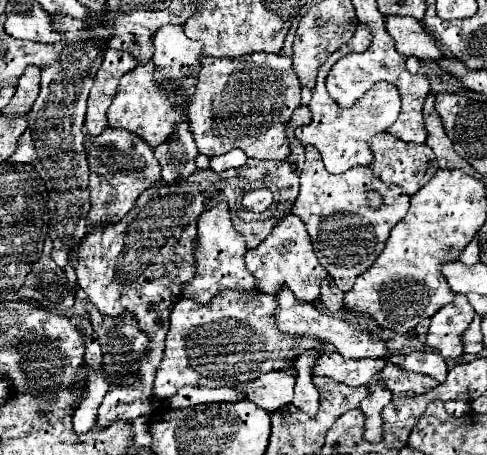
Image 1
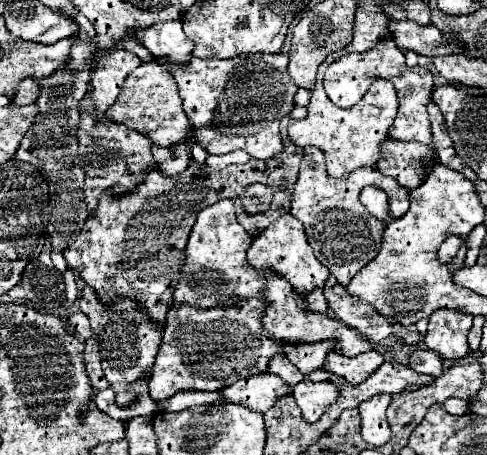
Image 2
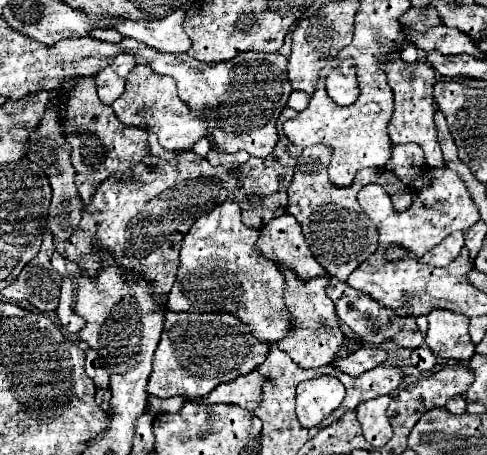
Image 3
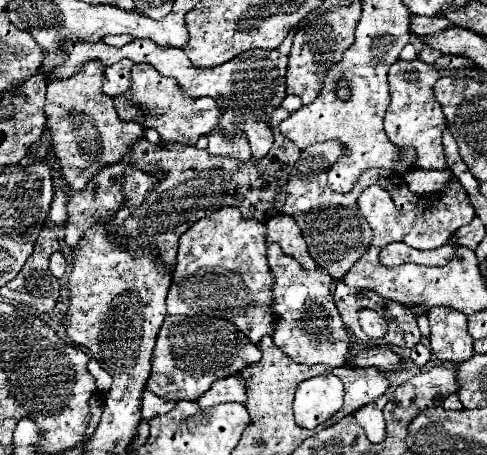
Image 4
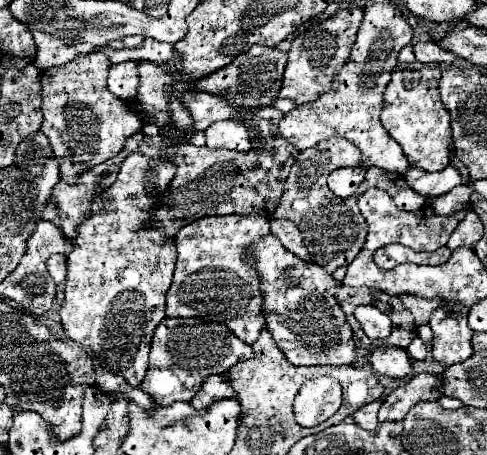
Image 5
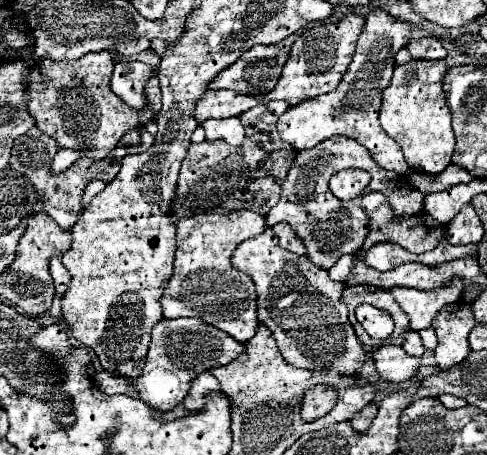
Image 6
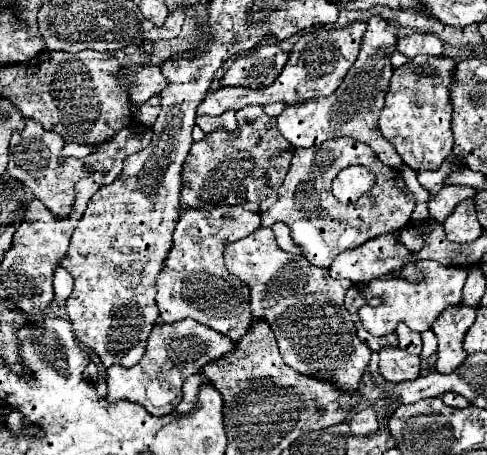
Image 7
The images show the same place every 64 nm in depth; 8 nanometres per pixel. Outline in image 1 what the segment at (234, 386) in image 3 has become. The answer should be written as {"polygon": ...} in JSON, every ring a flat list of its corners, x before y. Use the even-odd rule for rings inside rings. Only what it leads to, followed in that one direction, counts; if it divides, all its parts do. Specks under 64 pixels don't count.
{"polygon":[[268,372,260,376,254,382,244,382,238,388,246,390,248,400,258,404,264,410,274,412,276,408,282,408,284,404,292,402,292,392,294,392,294,374,286,372]]}

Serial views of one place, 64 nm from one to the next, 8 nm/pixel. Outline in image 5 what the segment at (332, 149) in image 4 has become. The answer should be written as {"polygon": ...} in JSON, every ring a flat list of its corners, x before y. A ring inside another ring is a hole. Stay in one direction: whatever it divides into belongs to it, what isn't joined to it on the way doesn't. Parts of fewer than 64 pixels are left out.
{"polygon":[[328,138,320,144,302,150,290,170,288,180,284,182,284,196,280,206,274,210,272,218,292,220,306,242,306,248,312,254,312,262,320,264,326,272,334,272,340,266,348,266,354,256,362,250,368,224,356,208,356,200,340,200,326,186,326,178,340,166,356,166,360,162,360,150,344,138]]}

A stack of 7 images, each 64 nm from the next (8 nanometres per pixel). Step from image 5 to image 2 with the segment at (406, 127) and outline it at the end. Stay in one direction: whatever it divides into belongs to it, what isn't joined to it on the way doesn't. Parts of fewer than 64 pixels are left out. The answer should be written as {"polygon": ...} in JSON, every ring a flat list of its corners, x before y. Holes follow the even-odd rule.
{"polygon":[[392,38,380,40,372,50,364,54,344,54,338,58,334,64,328,66,326,76,324,76,324,90,330,96,330,100,340,106,340,108,350,108,362,98,366,92,366,86,372,84,372,80,390,80,398,92,400,108,394,124,388,130,388,136,400,142,422,142,422,144,432,144,432,132,430,132,430,122,428,122,428,112,426,104,432,98,432,74,426,68,408,68,404,62,404,52,400,52,394,44]]}

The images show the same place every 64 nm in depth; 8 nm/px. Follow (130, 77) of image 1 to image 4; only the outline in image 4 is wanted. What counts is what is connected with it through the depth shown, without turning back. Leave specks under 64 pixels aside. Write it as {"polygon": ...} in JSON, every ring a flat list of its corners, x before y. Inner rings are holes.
{"polygon":[[134,64,132,84,124,96,114,100,116,112,126,122,138,122,142,128,154,128,160,134,162,144,186,144,194,146,200,136,212,132,220,120,220,110,212,98,192,100,182,94,176,80,160,76,150,64]]}

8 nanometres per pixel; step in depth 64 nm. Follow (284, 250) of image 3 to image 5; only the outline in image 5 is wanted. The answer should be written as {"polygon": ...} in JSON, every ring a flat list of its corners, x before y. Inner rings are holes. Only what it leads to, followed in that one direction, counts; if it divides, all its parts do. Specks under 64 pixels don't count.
{"polygon":[[286,218,270,220,270,224,272,224,270,232,272,232,280,242,282,242,282,246,284,246,288,252,296,254,300,260,308,260,308,262,312,260,308,248,304,246,302,234,300,234,300,230,296,228,296,224,292,224,292,222,286,220]]}

